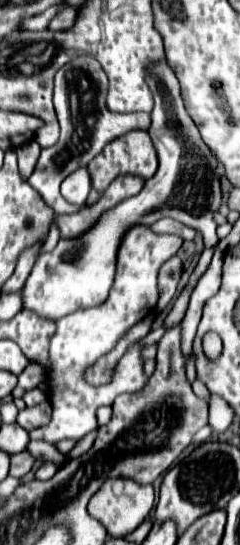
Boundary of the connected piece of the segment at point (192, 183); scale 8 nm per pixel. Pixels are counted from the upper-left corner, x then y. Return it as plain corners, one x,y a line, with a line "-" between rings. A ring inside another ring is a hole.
159,63
149,71
149,89
155,97
149,133
159,157
157,173
145,183
139,195
125,199
101,215
89,233
79,239
61,239
51,253
45,253
35,261
35,267
21,289
23,309
35,311
43,319
57,321
77,309
103,303
115,279
115,257
121,237
137,223
151,225
163,217
177,219
199,231
205,239
205,247
219,253
219,237
215,233
217,225
213,221
213,213
221,205
221,187
215,177
217,159
209,149
205,149
195,123
187,115
179,95
179,81
167,63

